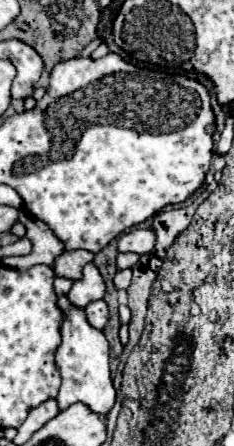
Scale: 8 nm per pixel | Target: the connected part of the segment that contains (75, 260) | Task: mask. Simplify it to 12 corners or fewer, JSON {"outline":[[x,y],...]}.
{"outline":[[88,250],[64,252],[54,262],[56,276],[82,278],[84,264],[94,260]]}

